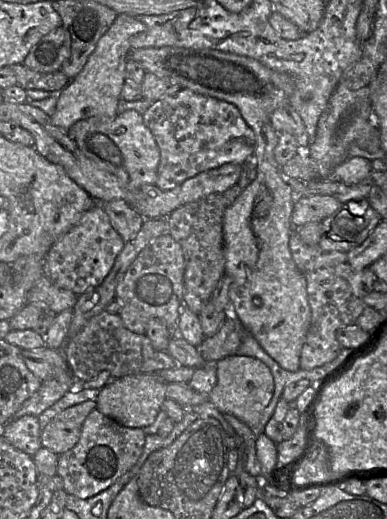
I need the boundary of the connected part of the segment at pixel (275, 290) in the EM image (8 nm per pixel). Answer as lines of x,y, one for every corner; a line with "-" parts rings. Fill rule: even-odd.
172,46
139,48
130,49
128,57
139,63
146,72
168,78
182,88
232,103
239,109
242,117
253,130
256,140
254,150
256,178
226,208
223,218
225,274
231,278
229,285
230,313
282,368
291,372
298,371
301,350
311,322
311,309
308,302
306,279
295,265
289,247
293,231
291,215
297,196
275,161
274,149
278,143
279,133
270,122
270,114
274,110
285,104
291,105
290,98
295,90
294,79
288,74
264,66
255,59
213,49

